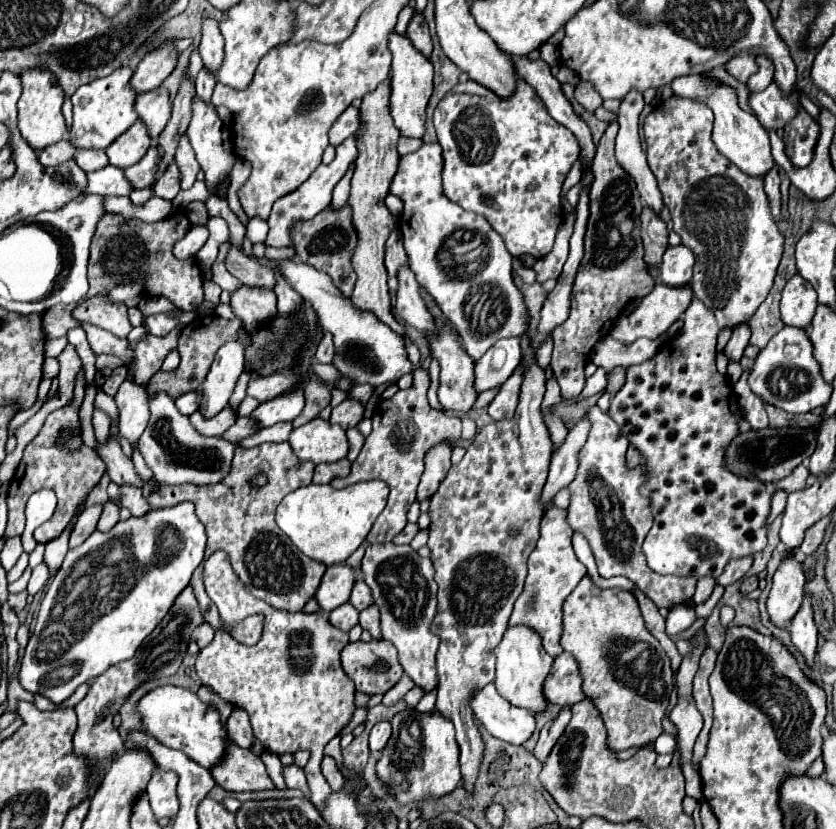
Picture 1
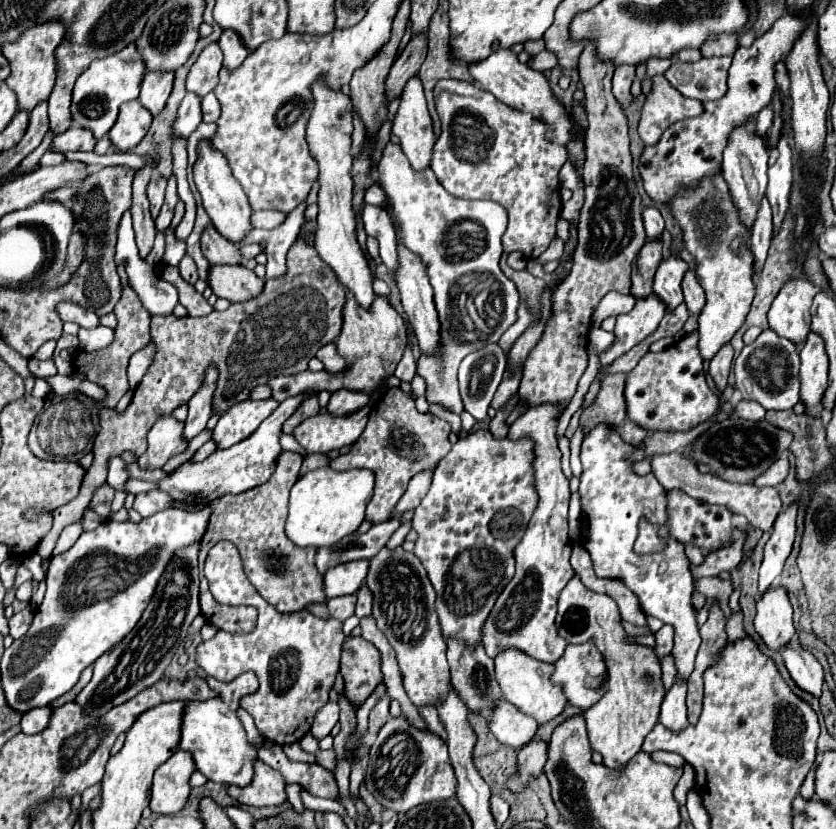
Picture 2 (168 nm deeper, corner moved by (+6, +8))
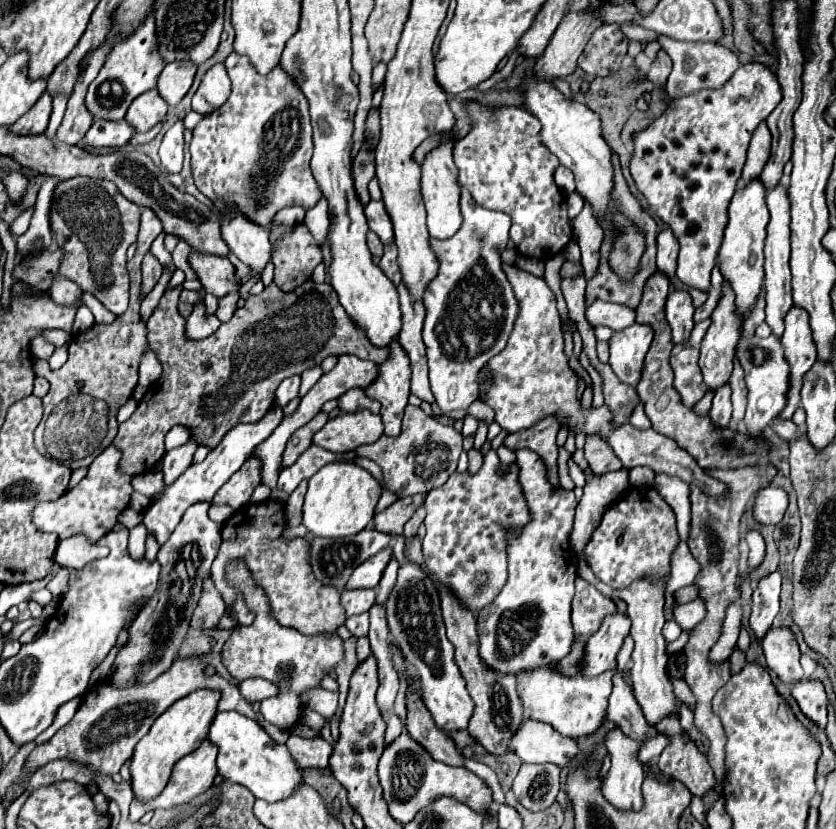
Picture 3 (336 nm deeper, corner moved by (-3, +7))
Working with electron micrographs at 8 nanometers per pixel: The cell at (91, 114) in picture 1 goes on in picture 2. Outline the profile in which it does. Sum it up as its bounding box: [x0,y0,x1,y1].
[72,45,146,139]

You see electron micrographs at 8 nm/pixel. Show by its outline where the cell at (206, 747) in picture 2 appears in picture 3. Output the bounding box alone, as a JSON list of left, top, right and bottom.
[207,712,303,802]

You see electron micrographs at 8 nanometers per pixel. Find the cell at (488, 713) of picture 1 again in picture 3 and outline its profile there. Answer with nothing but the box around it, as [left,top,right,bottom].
[511,718,581,766]

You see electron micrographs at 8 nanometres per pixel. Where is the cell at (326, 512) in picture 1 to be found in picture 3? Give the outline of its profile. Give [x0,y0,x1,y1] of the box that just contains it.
[303,462,381,538]

